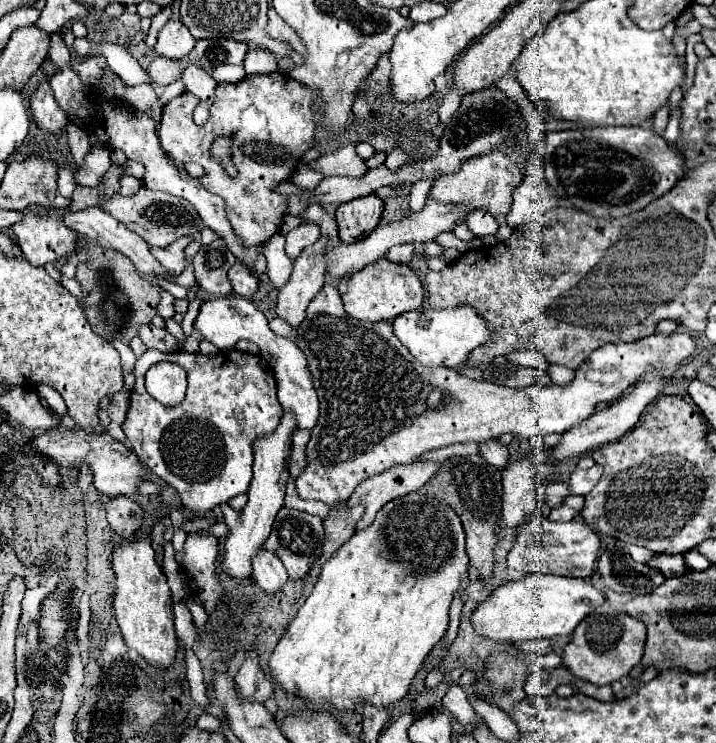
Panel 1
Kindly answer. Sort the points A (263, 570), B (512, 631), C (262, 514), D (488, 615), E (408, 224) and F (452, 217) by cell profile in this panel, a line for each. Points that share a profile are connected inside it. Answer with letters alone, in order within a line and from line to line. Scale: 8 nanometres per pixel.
A
B D
C
E F

